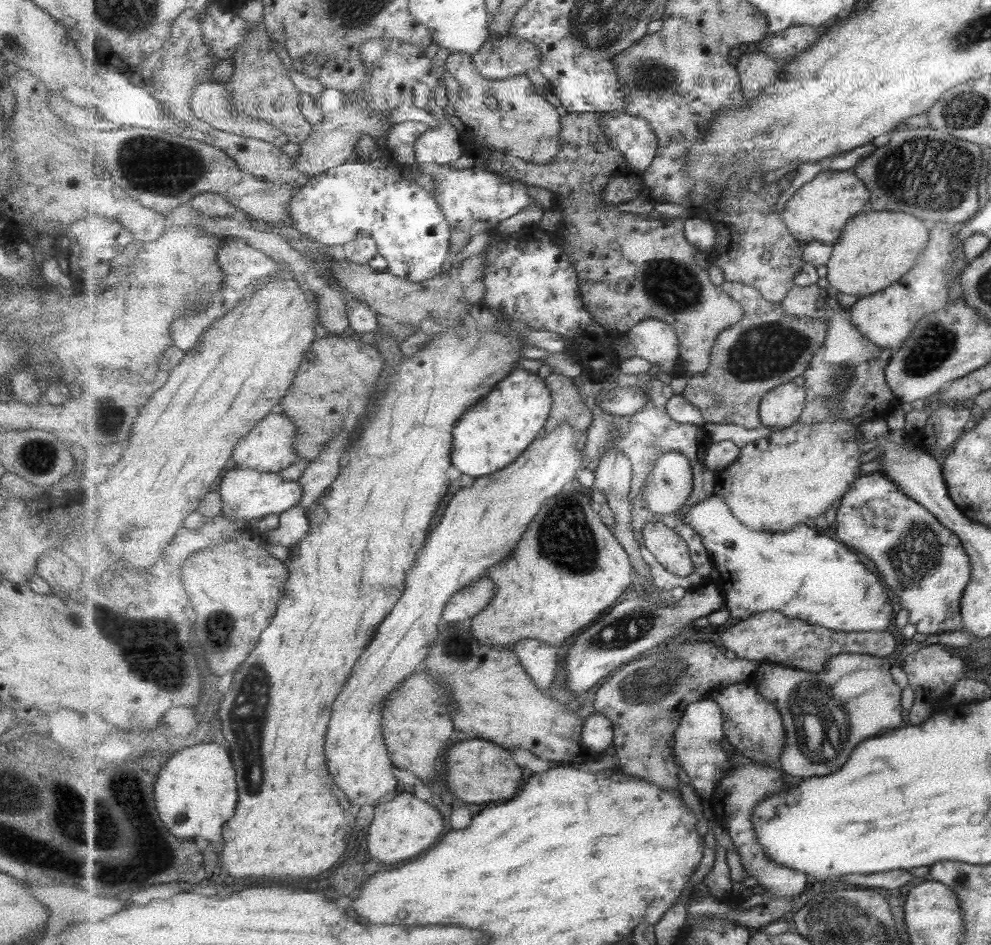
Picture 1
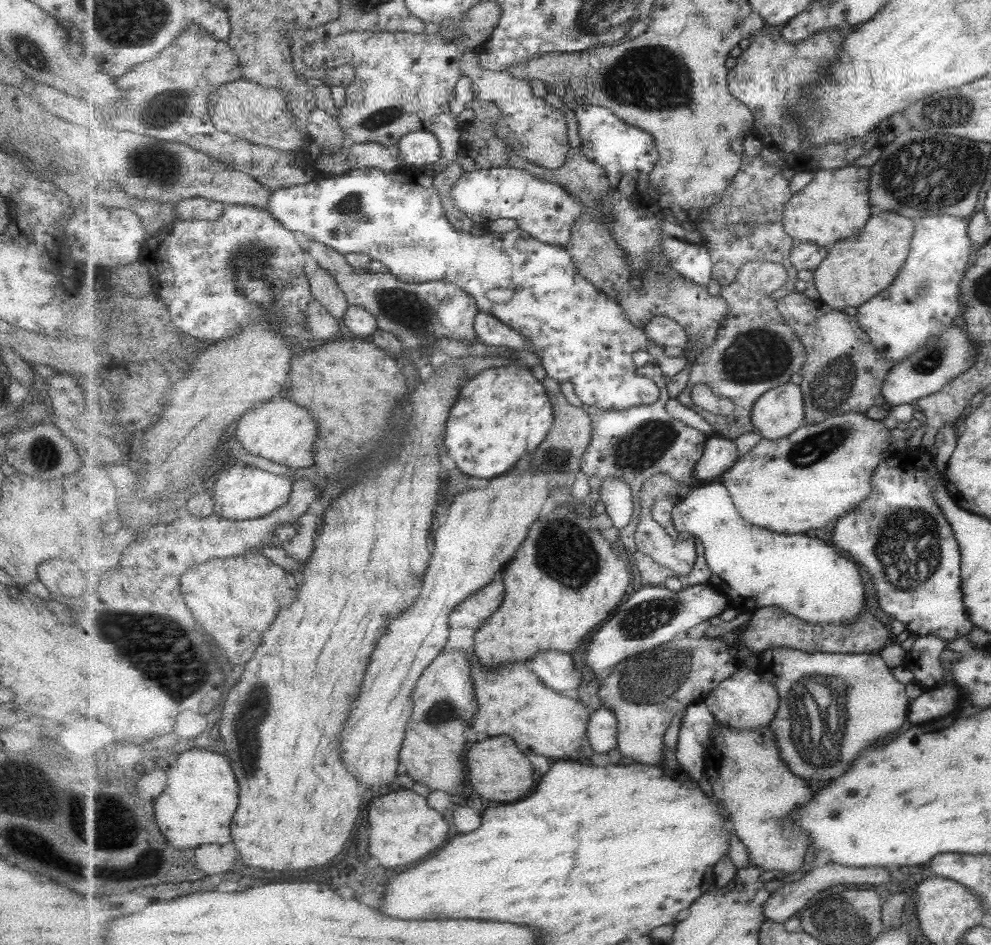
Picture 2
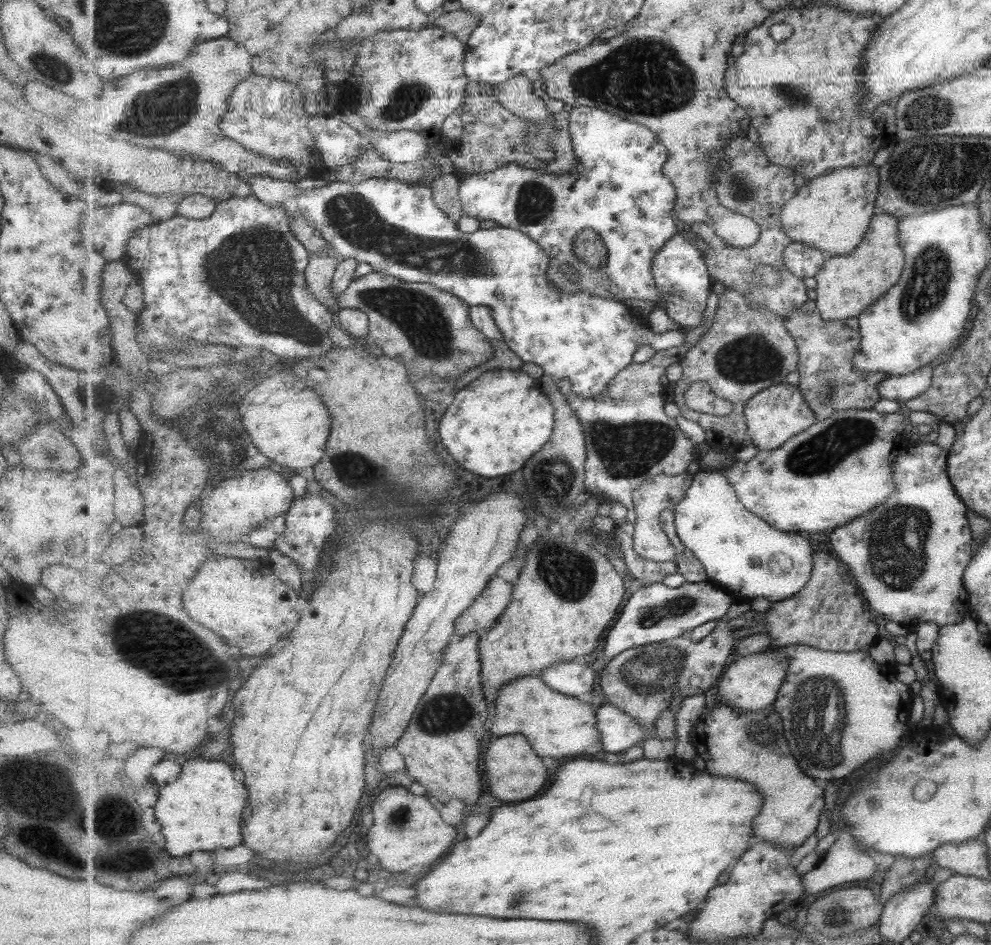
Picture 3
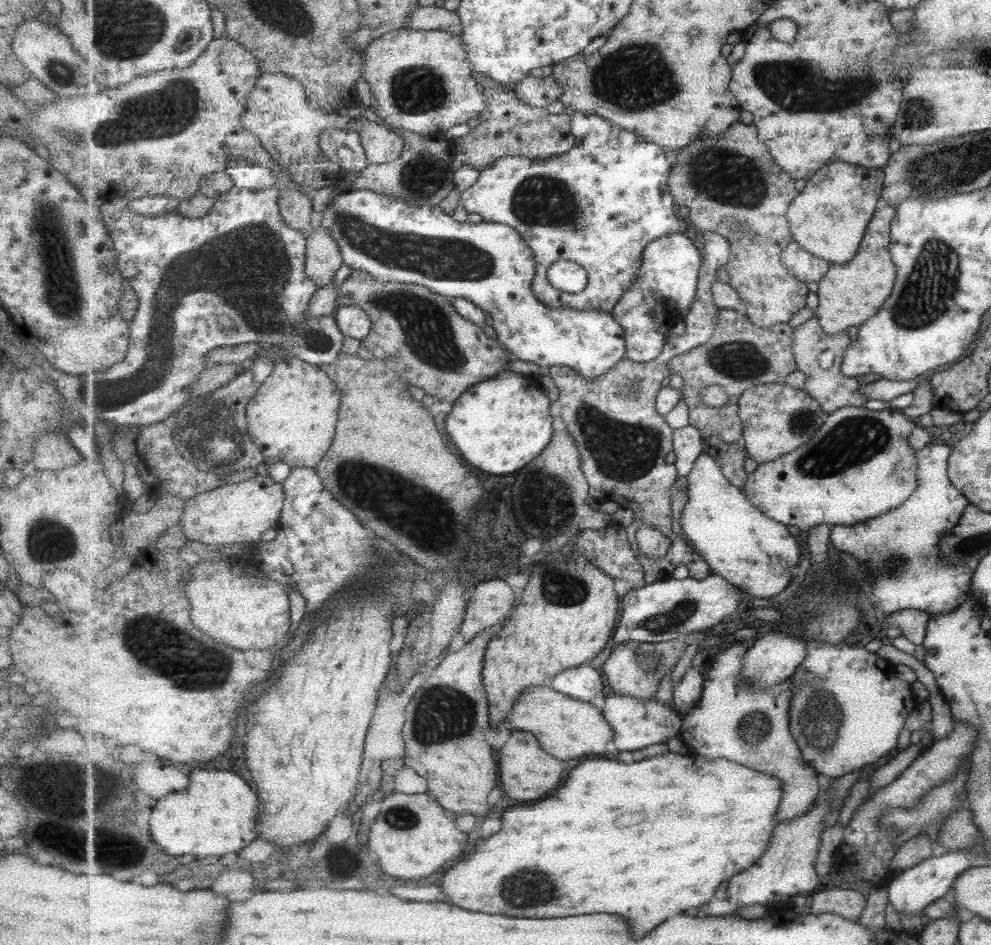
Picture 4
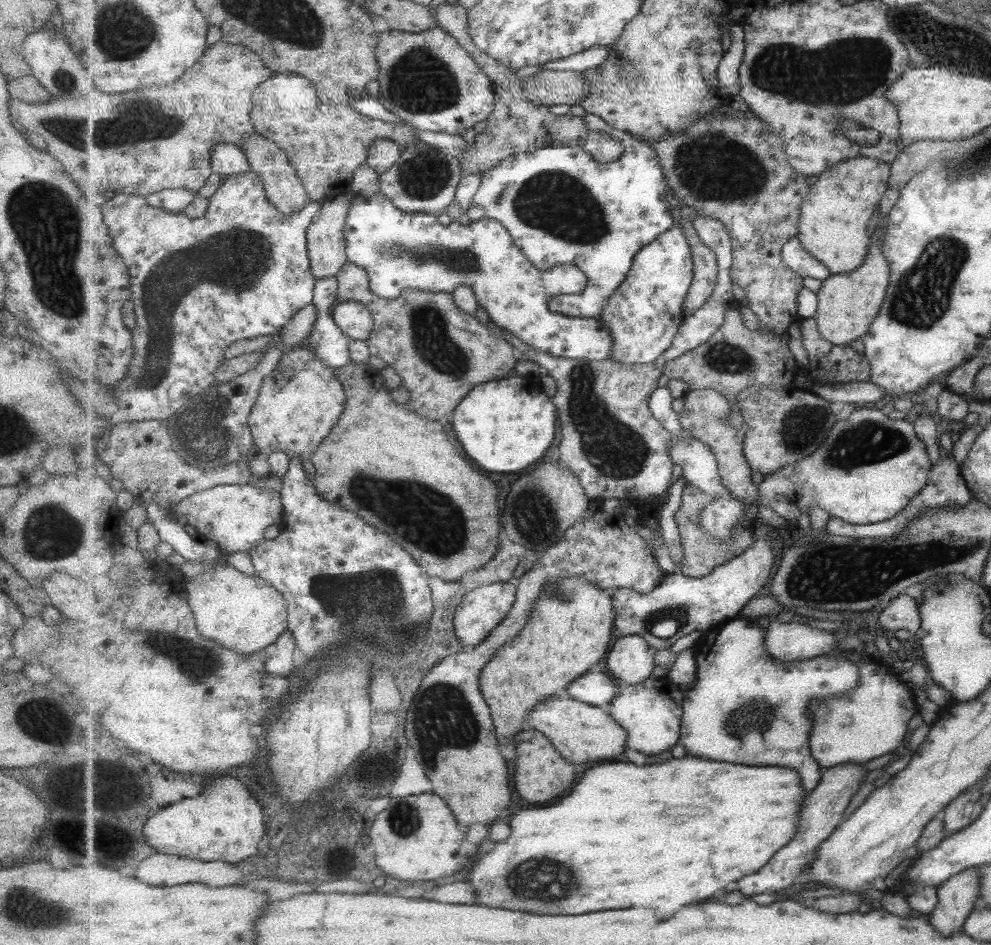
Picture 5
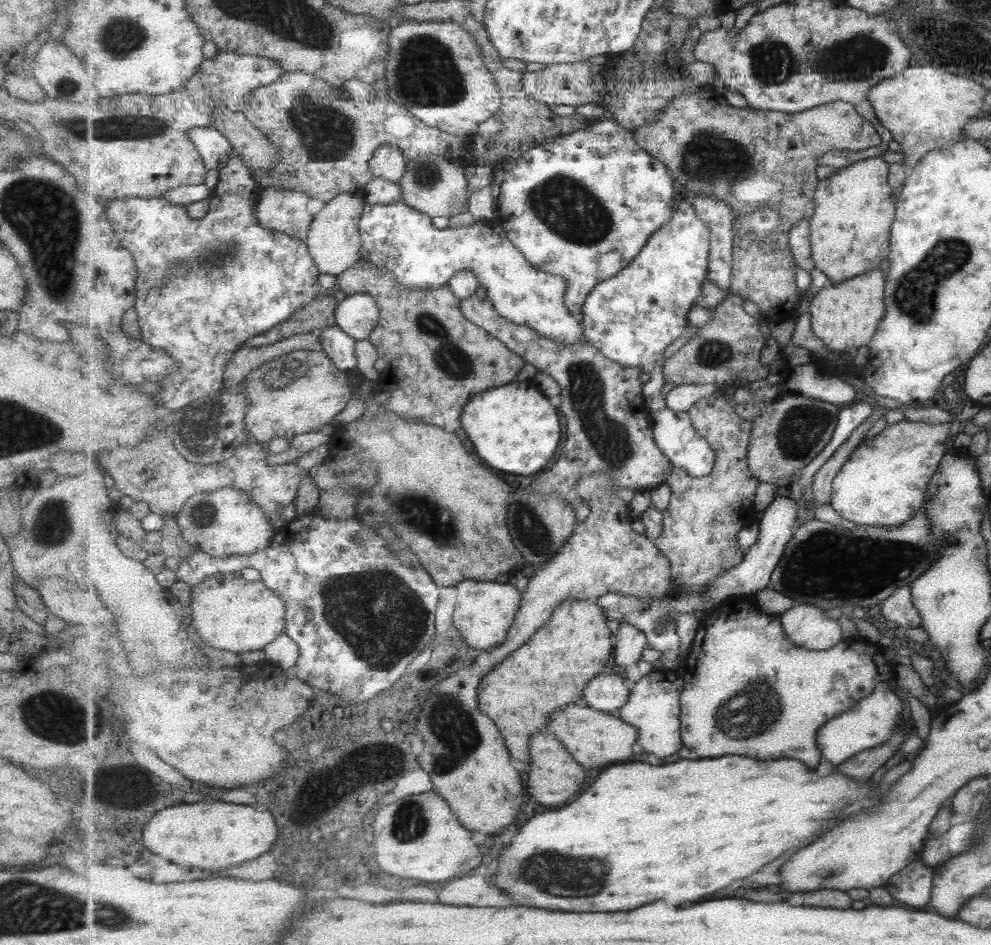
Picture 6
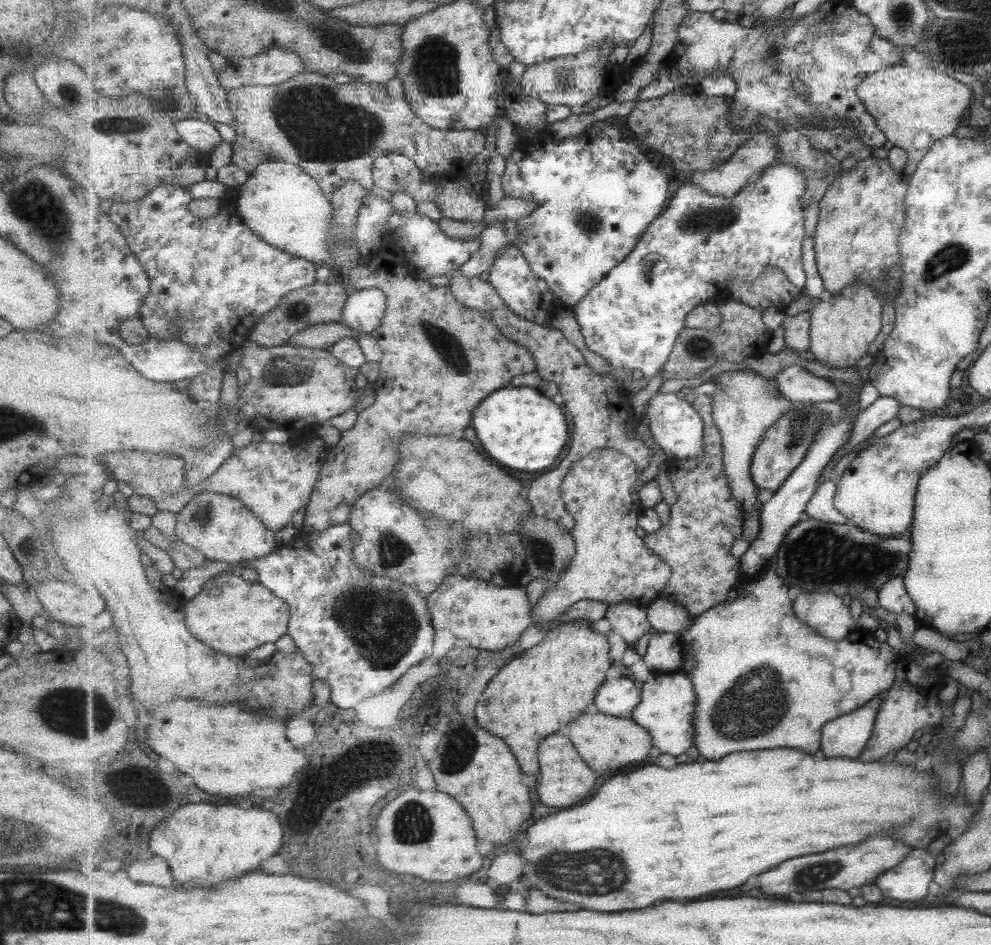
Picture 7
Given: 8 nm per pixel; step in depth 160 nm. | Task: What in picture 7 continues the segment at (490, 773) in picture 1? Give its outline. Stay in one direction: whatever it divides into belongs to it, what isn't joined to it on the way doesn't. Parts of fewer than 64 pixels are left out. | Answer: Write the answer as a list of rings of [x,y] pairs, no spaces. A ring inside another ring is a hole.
[[[549,736],[543,744],[541,744],[541,780],[539,780],[541,786],[547,786],[547,788],[539,788],[539,794],[541,794],[541,800],[545,804],[551,804],[551,806],[557,806],[557,808],[571,808],[573,804],[579,804],[583,800],[587,800],[591,796],[591,792],[595,790],[595,784],[597,784],[597,774],[585,764],[585,760],[579,756],[577,747],[569,736]]]

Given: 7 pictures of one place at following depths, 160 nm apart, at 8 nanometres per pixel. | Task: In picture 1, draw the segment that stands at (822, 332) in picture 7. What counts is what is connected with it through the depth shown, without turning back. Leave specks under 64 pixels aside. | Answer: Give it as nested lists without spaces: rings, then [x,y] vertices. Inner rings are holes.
[[[869,208],[859,213],[846,224],[841,238],[833,245],[832,259],[827,265],[825,276],[829,282],[829,289],[834,293],[838,291],[859,299],[884,291],[915,266],[917,256],[921,256],[925,243],[928,243],[928,230],[929,225],[926,222],[903,212],[883,212]]]

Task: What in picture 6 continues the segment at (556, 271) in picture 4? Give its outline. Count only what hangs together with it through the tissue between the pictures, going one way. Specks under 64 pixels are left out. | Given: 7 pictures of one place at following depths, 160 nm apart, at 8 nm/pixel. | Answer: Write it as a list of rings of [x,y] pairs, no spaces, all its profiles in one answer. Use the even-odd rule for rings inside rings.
[[[393,203],[393,204],[367,204],[364,208],[363,216],[360,220],[359,232],[362,236],[362,249],[361,249],[361,259],[373,263],[377,268],[381,270],[389,270],[390,273],[394,274],[396,281],[402,287],[411,287],[422,288],[422,289],[435,289],[438,290],[441,287],[447,287],[447,282],[452,279],[453,275],[456,275],[459,272],[475,272],[478,279],[480,280],[481,286],[485,288],[486,296],[488,299],[495,305],[495,308],[509,320],[512,320],[514,323],[530,326],[532,329],[535,329],[539,336],[550,338],[551,340],[562,342],[565,344],[575,344],[575,343],[587,343],[584,336],[584,325],[581,321],[575,320],[571,315],[572,312],[569,312],[566,304],[567,290],[569,290],[569,280],[563,278],[561,274],[551,274],[549,272],[543,272],[539,270],[534,264],[529,263],[528,258],[524,255],[524,252],[521,252],[521,249],[517,248],[516,245],[512,243],[512,240],[509,240],[508,233],[505,232],[503,226],[486,226],[482,222],[471,224],[468,226],[461,226],[457,228],[451,228],[450,226],[444,228],[443,230],[435,228],[433,222],[431,222],[431,215],[425,214],[419,209],[409,206],[407,203]]]

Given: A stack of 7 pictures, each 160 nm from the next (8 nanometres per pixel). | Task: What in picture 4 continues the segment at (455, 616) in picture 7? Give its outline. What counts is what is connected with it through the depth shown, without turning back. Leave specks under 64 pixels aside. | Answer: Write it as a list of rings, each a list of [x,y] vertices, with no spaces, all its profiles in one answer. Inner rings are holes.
[[[491,579],[475,586],[460,627],[459,645],[471,642],[480,632],[496,626],[511,614],[515,592],[505,579]]]

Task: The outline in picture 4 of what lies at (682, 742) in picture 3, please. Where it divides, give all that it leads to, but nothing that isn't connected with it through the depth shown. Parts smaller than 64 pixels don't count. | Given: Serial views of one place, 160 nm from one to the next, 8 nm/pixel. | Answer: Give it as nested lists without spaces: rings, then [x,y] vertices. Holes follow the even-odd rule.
[[[691,667],[682,679],[673,687],[673,705],[680,712],[682,718],[700,703],[705,677]]]

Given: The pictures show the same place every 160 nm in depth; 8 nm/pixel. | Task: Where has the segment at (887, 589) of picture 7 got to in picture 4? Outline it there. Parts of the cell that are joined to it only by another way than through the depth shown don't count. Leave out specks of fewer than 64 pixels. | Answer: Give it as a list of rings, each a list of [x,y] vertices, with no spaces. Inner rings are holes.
[[[904,610],[893,612],[886,618],[888,628],[898,628],[901,636],[909,640],[915,646],[919,646],[925,639],[928,630],[927,622],[930,616],[919,610]]]

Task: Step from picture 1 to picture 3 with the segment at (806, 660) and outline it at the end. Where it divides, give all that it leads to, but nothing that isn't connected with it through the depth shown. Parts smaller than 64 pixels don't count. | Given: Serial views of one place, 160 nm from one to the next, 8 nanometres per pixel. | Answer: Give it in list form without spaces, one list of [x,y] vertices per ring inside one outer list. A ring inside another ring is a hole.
[[[817,550],[812,578],[804,590],[794,597],[773,603],[765,614],[764,632],[771,639],[770,646],[781,649],[801,644],[825,651],[853,652],[867,650],[882,639],[879,626],[871,620],[871,612],[865,606],[867,601],[859,596],[857,584],[847,582],[841,570],[841,562],[833,554]]]

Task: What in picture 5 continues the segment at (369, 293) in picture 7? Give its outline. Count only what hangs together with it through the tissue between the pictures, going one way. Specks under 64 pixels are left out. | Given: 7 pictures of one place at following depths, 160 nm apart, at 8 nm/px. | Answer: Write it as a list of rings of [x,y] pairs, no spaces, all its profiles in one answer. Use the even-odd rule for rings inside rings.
[[[342,302],[333,307],[332,315],[343,332],[353,340],[367,341],[376,327],[376,320],[366,304]]]

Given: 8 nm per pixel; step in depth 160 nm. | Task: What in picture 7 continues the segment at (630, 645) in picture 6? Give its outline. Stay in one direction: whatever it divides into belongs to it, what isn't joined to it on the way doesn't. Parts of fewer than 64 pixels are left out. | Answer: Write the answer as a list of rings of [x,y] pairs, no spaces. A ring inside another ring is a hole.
[[[631,602],[614,603],[609,605],[606,619],[629,645],[635,644],[639,638],[653,633],[652,624],[648,620],[648,612]]]

